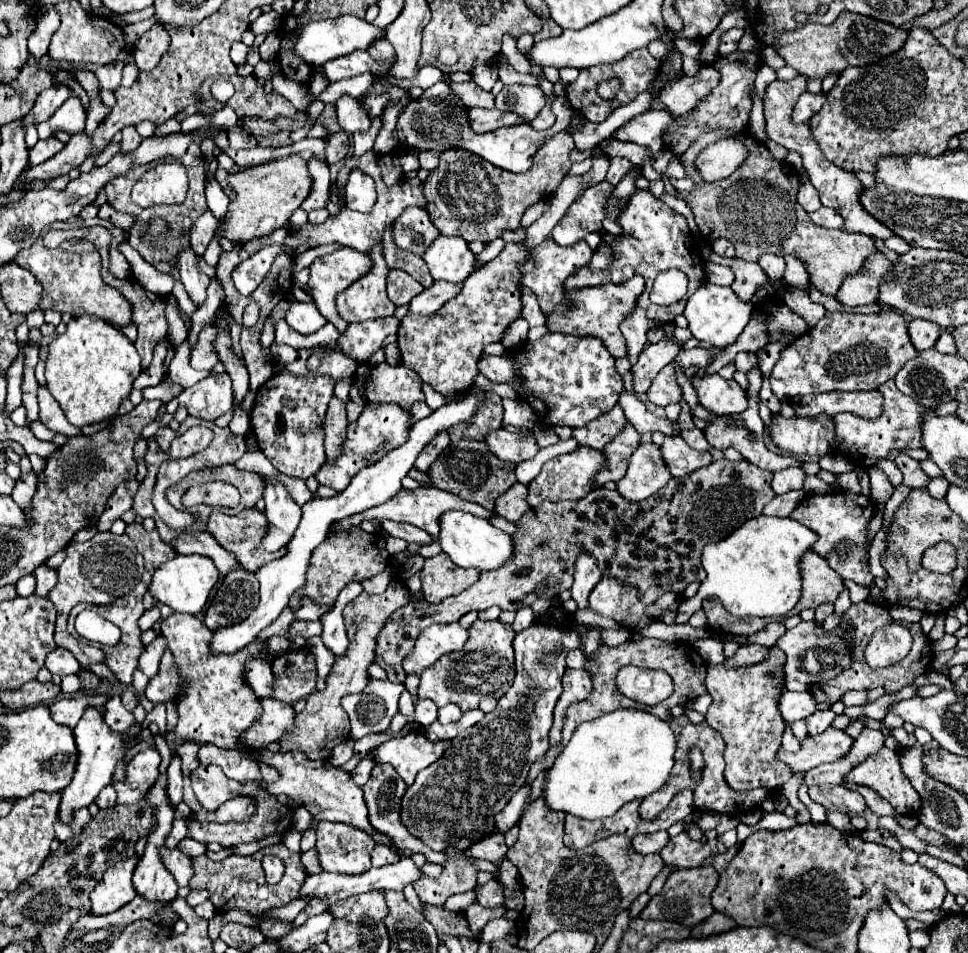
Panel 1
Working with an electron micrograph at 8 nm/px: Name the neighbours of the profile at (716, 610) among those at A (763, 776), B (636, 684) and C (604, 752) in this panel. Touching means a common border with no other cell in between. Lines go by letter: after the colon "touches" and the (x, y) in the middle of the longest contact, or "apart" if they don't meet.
A: apart
B: apart
C: apart

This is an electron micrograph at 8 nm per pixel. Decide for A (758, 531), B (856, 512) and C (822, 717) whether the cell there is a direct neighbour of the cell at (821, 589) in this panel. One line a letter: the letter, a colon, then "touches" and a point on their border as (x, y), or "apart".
A: touches (802, 581)
B: touches (829, 564)
C: apart

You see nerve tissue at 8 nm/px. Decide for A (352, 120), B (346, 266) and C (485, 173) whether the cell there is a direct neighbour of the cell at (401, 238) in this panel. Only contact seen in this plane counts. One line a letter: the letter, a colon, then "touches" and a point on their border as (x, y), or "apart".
A: apart
B: apart
C: touches (432, 223)

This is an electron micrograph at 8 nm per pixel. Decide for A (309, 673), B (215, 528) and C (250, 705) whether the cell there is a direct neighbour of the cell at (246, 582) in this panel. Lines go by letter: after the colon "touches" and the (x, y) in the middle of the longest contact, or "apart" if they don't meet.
A: apart
B: touches (247, 570)
C: touches (207, 626)

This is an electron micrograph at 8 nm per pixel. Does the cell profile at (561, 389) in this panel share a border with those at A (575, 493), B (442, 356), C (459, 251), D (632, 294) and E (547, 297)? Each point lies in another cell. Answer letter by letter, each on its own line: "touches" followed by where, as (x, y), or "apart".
A: apart
B: touches (477, 363)
C: apart
D: touches (586, 335)
E: apart

